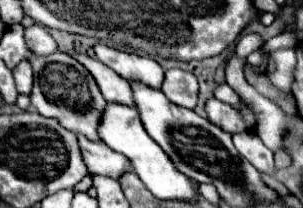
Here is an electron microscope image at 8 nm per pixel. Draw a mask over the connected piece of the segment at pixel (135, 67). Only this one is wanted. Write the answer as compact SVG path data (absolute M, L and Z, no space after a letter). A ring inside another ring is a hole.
M96 44L94 52L102 64L112 68L116 74L120 74L126 80L142 80L142 84L150 88L160 88L164 80L162 66L150 58L136 52L122 52L114 50L104 44Z

